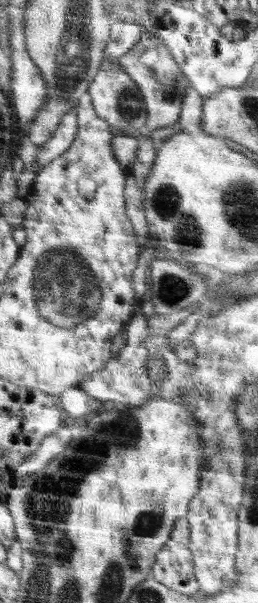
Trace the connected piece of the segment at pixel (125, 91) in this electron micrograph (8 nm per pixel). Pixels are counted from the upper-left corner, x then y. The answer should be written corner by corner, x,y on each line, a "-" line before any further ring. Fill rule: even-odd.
115,56
105,57
97,76
89,87
89,96
92,97
92,104
96,112
104,117
113,127
117,127
126,133
135,133
146,129
148,109
144,95
140,91
140,85
129,76
128,72
121,67
120,60

